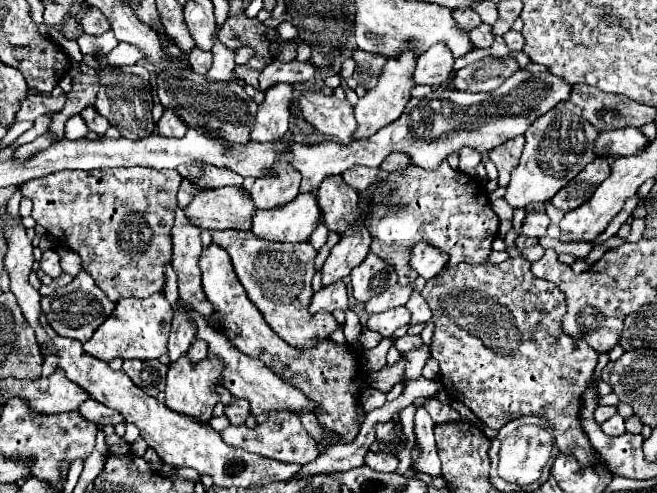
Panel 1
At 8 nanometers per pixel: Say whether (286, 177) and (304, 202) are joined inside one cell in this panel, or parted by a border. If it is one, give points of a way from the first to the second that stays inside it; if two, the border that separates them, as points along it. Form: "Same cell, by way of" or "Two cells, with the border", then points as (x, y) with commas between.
Two cells, with the border (256, 210), (282, 207), (293, 201), (300, 192)

